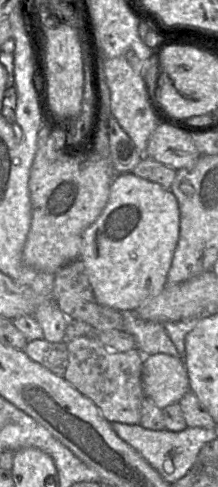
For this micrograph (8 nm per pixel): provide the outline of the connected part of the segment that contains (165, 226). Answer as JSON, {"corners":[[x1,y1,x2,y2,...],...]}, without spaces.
{"corners":[[133,173,117,174,111,184,108,202,97,218,83,233,80,259,96,301,117,311,134,311,145,300,159,295,167,284,174,252,179,239,180,211,170,190,140,178]]}

